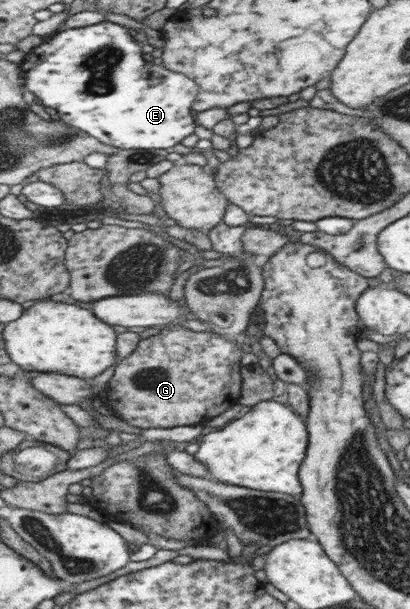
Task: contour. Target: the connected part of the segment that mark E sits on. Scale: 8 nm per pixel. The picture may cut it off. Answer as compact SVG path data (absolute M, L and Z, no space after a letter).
M103 20L91 26L55 32L25 54L19 69L21 78L25 80L22 88L32 92L44 107L56 112L60 120L70 127L111 147L121 150L171 150L171 146L179 144L195 128L191 116L191 104L194 104L199 90L195 82L185 74L169 72L157 64L145 66L139 46L125 27L115 23Z

